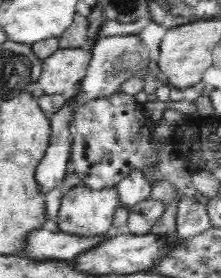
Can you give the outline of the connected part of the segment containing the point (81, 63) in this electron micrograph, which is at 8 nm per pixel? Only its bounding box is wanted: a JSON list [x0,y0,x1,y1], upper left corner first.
[37,47,91,95]

